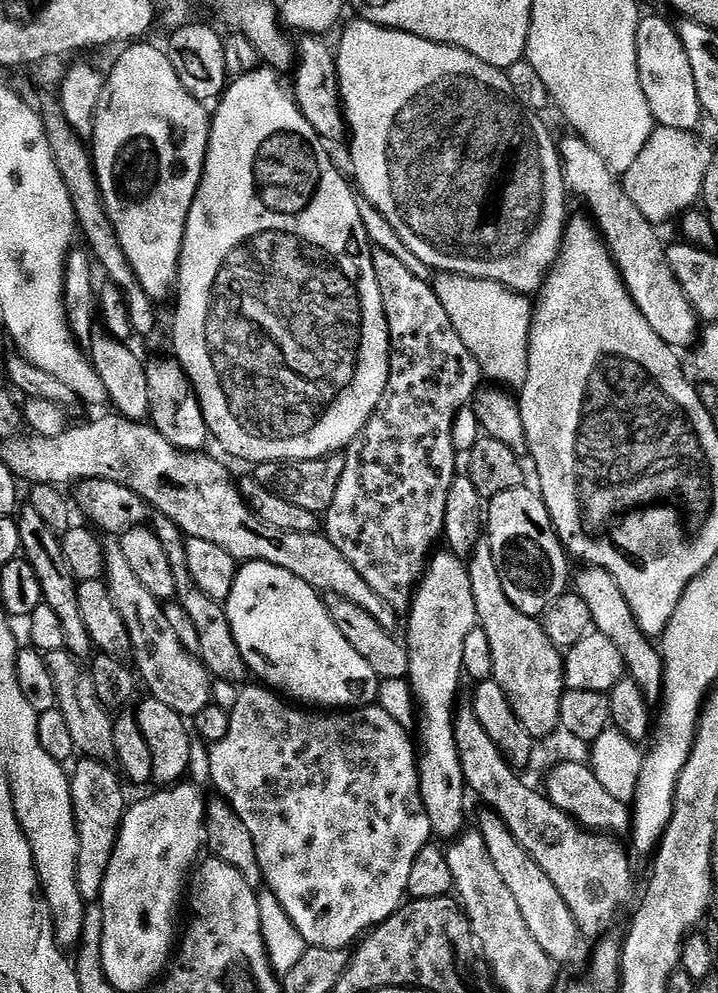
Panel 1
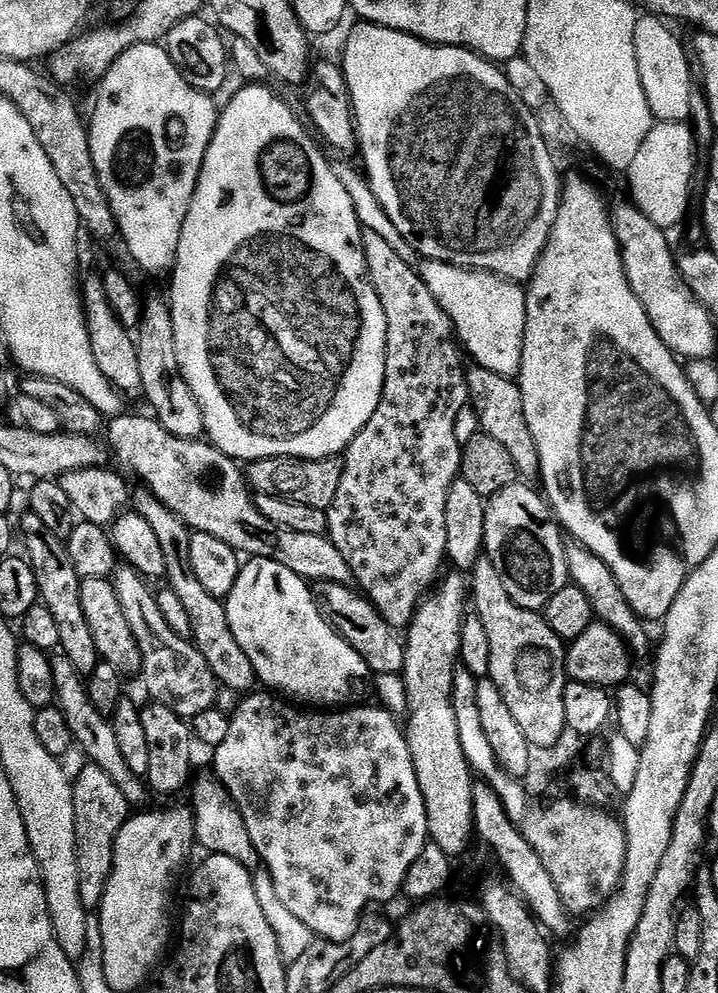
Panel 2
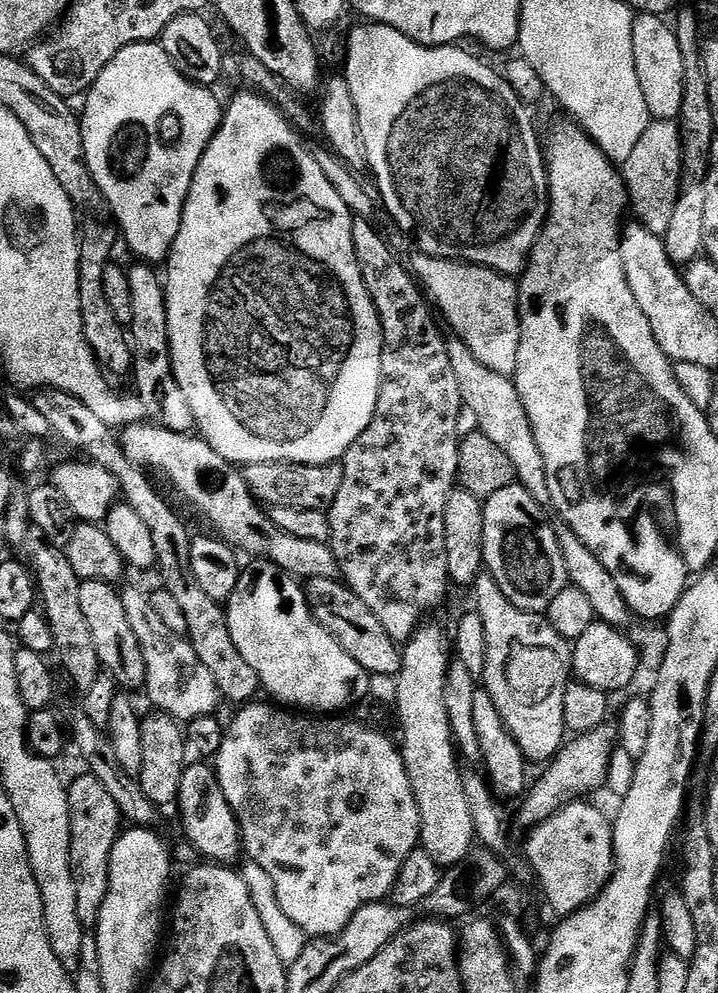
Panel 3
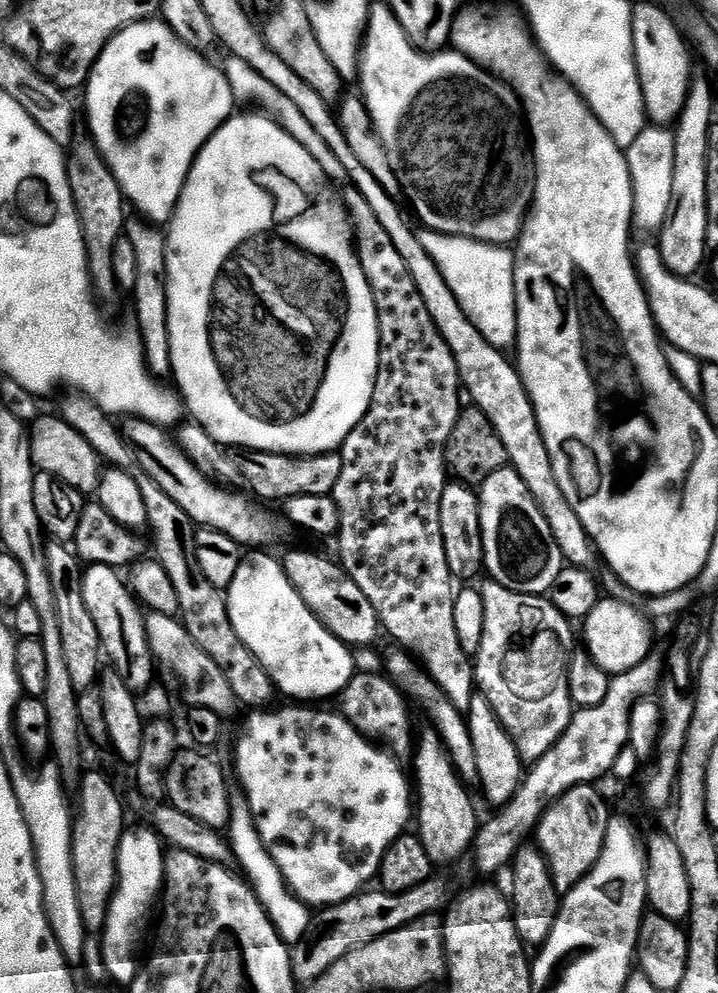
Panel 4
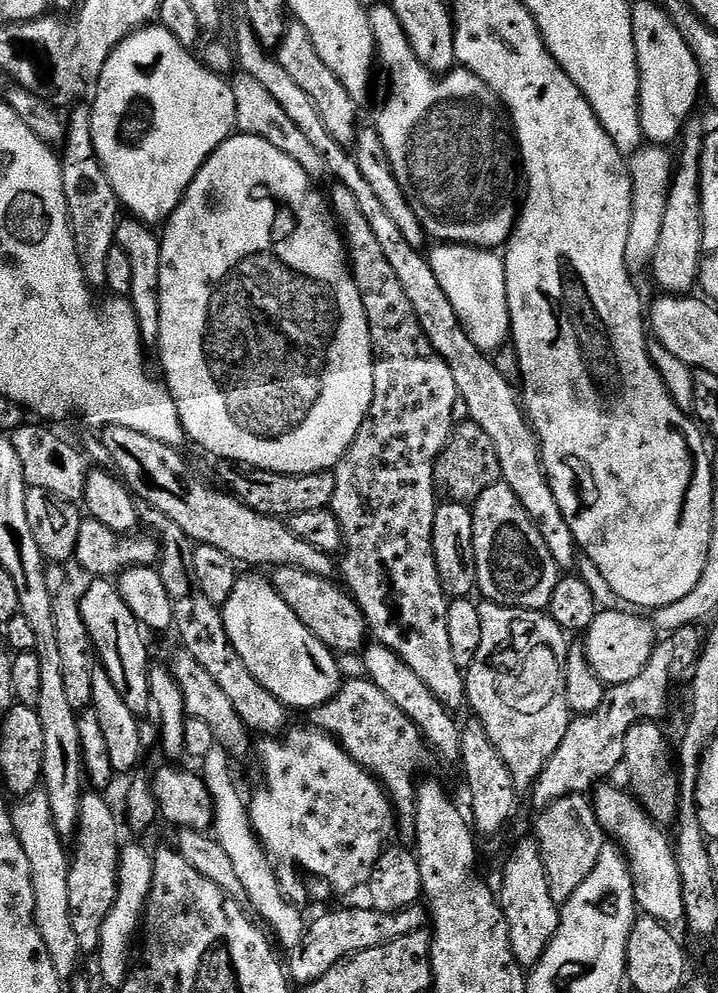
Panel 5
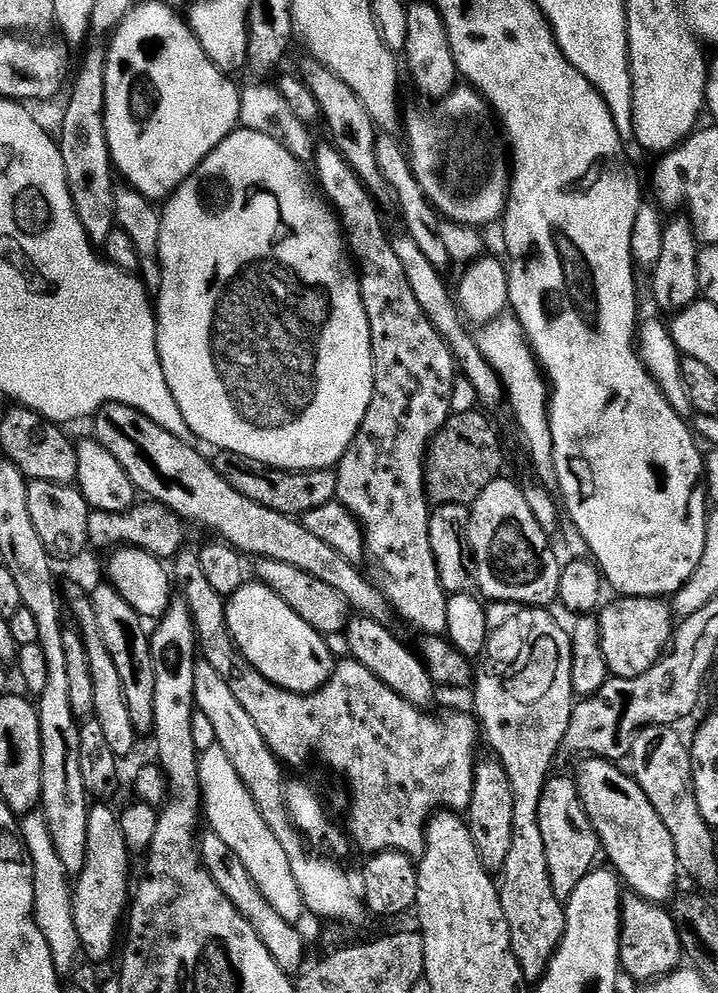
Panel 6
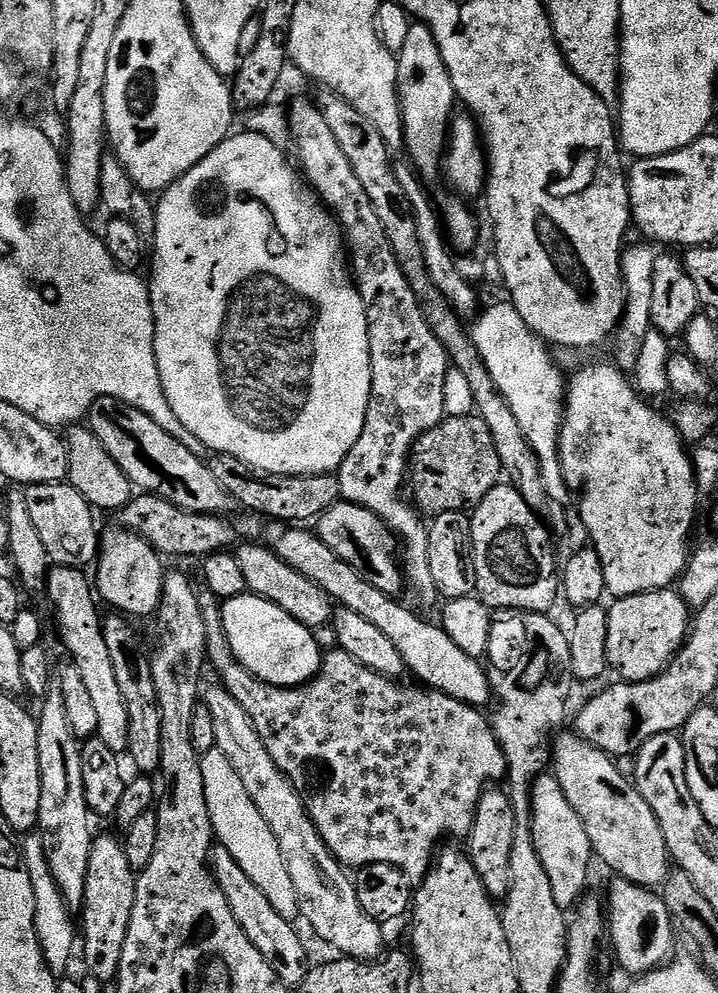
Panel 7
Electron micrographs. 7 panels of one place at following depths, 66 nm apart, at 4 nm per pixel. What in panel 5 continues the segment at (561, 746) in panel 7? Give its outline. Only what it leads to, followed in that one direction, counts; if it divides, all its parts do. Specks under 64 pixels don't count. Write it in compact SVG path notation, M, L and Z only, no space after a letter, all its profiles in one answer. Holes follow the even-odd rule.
M601 783L595 789L594 803L596 817L605 833L616 836L619 845L628 858L628 866L632 870L632 881L636 887L636 902L639 911L646 916L669 926L676 926L685 919L682 878L679 876L676 849L663 827L657 824L644 810L643 804L631 791L623 792L612 784ZM601 787L601 788L600 788ZM600 788L600 789L599 789Z

